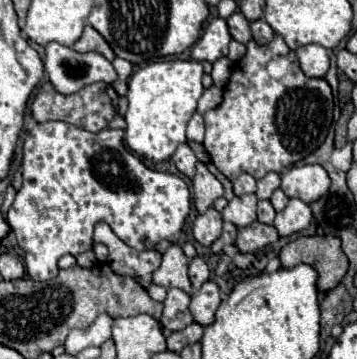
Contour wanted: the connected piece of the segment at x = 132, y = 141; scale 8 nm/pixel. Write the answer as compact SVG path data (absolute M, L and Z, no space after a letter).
M164 60L154 62L130 76L128 82L128 112L126 112L125 143L135 154L152 162L166 160L176 146L186 142L186 124L196 112L196 102L202 96L204 68L194 60Z

